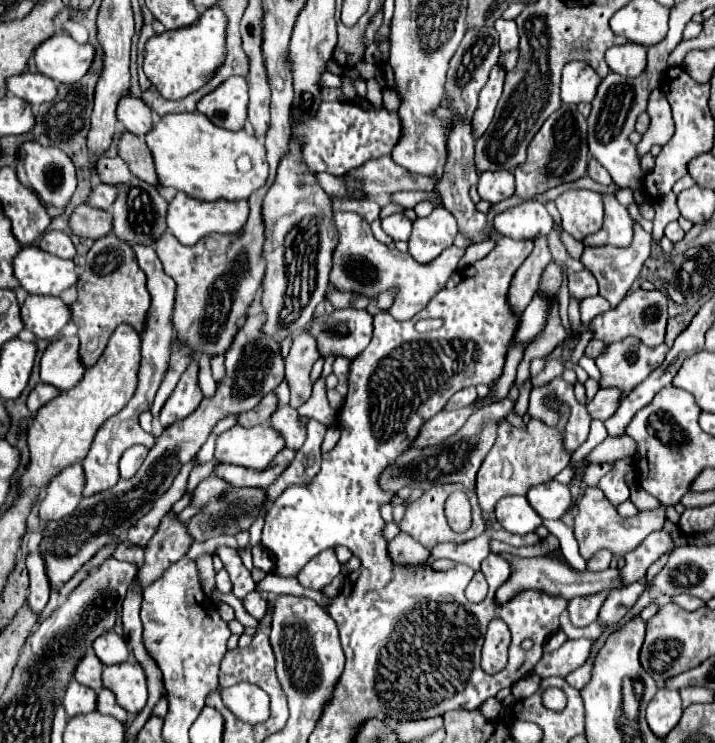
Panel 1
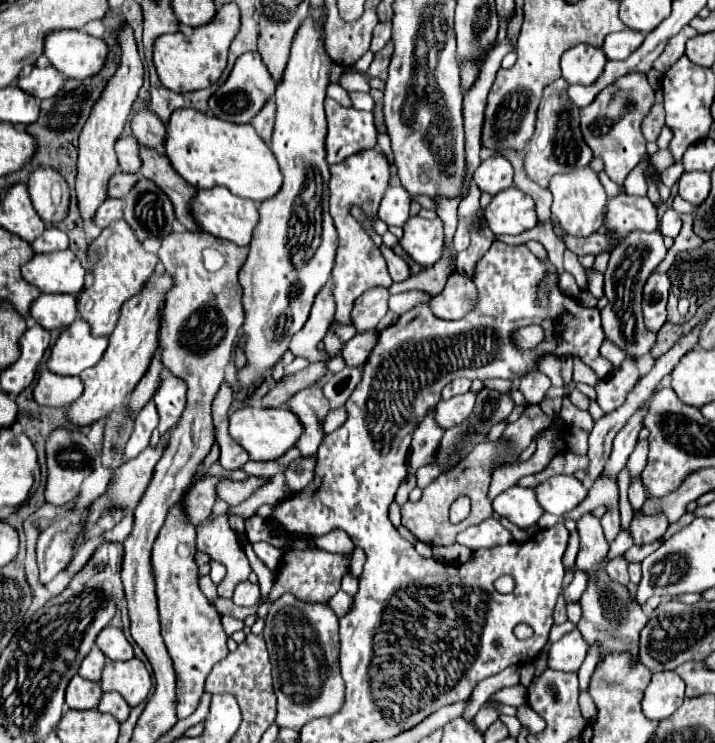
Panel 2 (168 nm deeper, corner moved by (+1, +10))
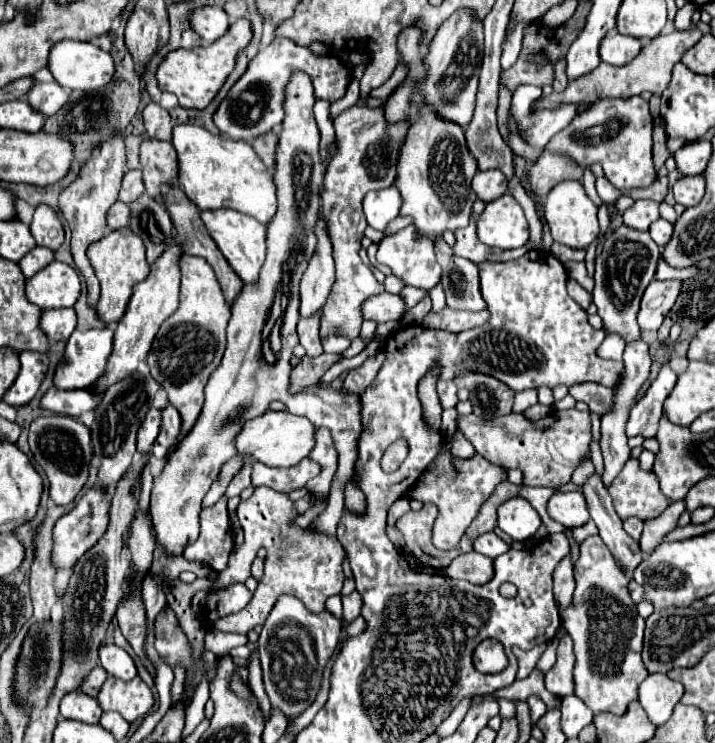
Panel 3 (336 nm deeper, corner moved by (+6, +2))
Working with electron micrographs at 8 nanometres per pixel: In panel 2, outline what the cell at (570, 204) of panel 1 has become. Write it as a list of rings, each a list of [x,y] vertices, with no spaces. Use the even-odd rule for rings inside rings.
[[[578,168],[566,174],[556,174],[550,180],[550,192],[552,192],[552,214],[560,220],[562,228],[572,236],[590,236],[604,224],[604,208],[606,208],[606,192],[596,176],[594,170]]]

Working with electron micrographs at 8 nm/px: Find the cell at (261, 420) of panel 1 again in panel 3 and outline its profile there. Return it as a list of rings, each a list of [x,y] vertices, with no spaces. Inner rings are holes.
[[[321,354],[317,358],[305,356],[293,370],[291,370],[291,384],[289,392],[297,394],[309,386],[317,386],[323,378],[323,374],[335,364],[341,356],[339,354]]]

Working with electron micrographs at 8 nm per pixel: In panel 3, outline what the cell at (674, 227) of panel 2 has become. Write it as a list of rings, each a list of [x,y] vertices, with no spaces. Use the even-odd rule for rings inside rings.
[[[659,218],[657,222],[651,224],[649,234],[651,234],[651,238],[655,240],[655,244],[657,244],[659,248],[663,248],[663,246],[669,244],[669,240],[671,240],[671,236],[673,236],[673,224],[667,222],[667,220],[663,220],[663,218]]]

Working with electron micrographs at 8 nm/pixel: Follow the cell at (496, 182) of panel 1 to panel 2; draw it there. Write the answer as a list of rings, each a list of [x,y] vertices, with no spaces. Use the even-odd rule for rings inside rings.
[[[492,156],[476,168],[476,172],[472,174],[472,180],[482,192],[488,192],[494,196],[500,190],[512,186],[512,166],[506,158]]]

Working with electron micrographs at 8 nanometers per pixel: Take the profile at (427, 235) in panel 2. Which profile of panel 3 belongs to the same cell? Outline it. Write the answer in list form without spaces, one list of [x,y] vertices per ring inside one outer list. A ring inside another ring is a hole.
[[[407,226],[405,230],[383,238],[379,244],[377,260],[381,264],[387,264],[393,270],[393,274],[399,276],[405,284],[421,288],[421,290],[431,290],[439,282],[439,276],[441,276],[441,266],[435,256],[435,244],[427,236],[421,236],[417,228],[413,226]]]

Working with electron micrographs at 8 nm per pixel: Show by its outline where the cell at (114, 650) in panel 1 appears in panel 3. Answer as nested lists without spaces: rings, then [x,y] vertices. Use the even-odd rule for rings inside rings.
[[[103,644],[99,648],[99,664],[115,678],[131,680],[137,676],[137,668],[133,658],[115,644]]]

